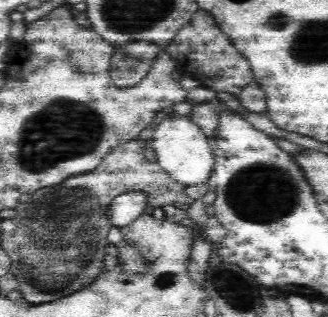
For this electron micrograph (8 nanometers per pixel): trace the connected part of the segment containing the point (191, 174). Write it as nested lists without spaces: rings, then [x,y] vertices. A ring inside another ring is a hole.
[[[167,118],[155,130],[149,144],[155,150],[157,164],[169,174],[173,184],[179,184],[185,190],[211,184],[211,176],[215,172],[215,148],[213,142],[209,142],[207,136],[195,126],[195,122],[191,122],[191,118]]]

